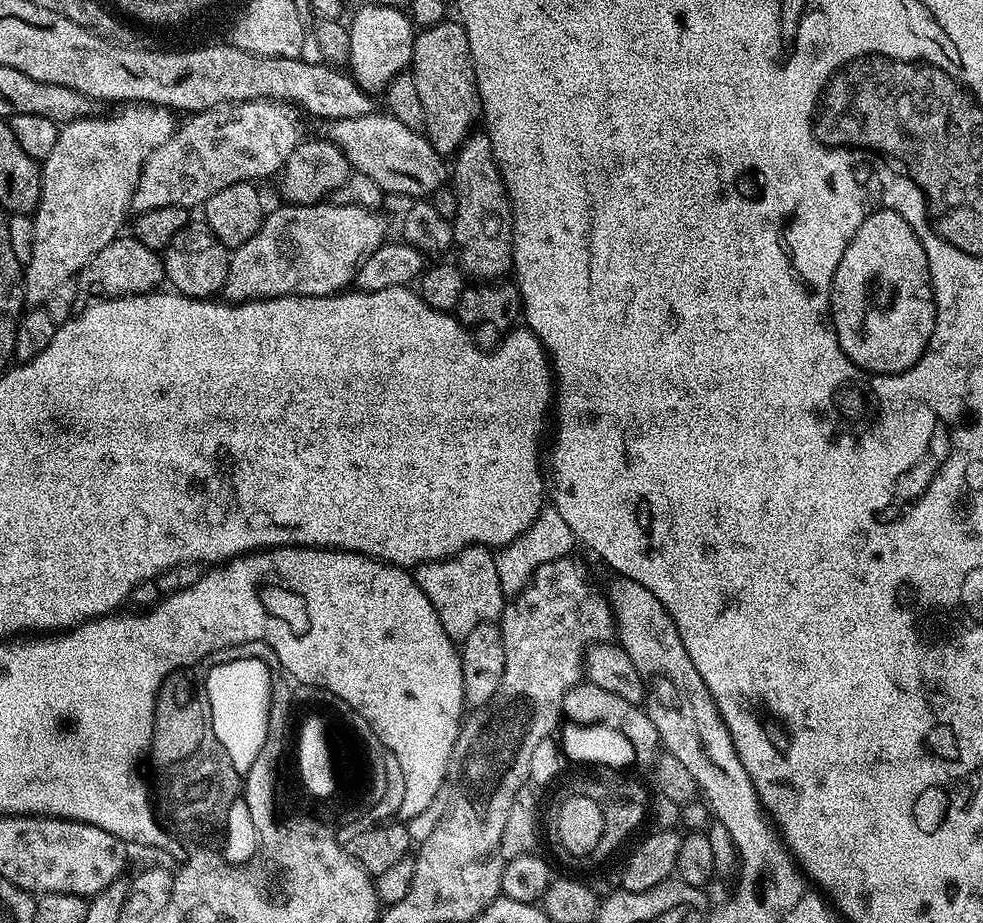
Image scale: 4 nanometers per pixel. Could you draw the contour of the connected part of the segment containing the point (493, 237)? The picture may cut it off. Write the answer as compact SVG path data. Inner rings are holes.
M473 131L464 141L463 146L454 157L456 173L451 173L450 184L458 202L457 216L452 222L452 243L458 263L469 277L476 282L496 282L512 272L512 204L508 200L508 191L500 173L498 162L492 153L490 138L483 131Z

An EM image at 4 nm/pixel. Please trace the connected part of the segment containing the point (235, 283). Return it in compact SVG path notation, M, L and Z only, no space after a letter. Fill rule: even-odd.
M301 204L283 206L267 213L263 224L249 241L231 253L231 268L225 279L222 296L225 301L243 304L246 300L269 300L275 296L334 296L355 281L366 258L385 244L384 220L376 210L353 204Z

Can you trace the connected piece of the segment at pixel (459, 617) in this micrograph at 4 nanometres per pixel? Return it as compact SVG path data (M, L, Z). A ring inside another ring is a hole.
M469 546L457 556L415 565L414 575L416 585L430 598L442 630L454 642L464 641L477 626L499 621L504 615L506 597L499 585L496 560L487 547Z

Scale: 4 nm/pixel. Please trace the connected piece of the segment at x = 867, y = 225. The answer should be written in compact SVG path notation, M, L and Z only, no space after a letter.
M877 208L847 244L831 282L831 312L843 353L865 372L905 372L928 348L936 325L928 255L913 228L897 211Z

